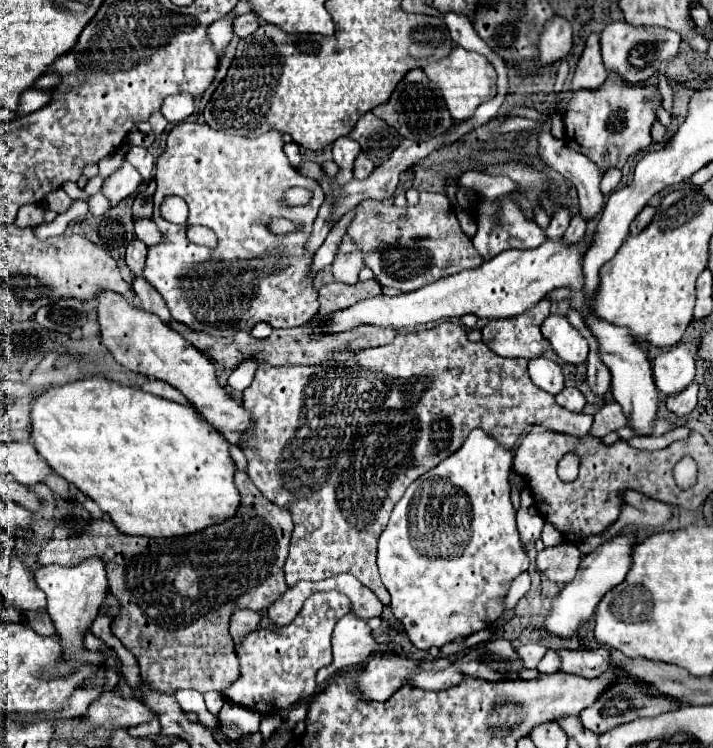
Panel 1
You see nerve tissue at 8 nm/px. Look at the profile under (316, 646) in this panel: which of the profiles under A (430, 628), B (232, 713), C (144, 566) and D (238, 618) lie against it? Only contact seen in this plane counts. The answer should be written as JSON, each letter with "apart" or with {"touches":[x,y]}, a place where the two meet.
{"A":"apart","B":{"touches":[244,706]},"C":{"touches":[239,672]},"D":{"touches":[245,636]}}

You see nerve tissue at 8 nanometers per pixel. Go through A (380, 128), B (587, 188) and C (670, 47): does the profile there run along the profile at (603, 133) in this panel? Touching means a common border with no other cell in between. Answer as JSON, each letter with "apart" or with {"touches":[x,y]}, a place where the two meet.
{"A":"apart","B":{"touches":[583,154]},"C":{"touches":[624,79]}}

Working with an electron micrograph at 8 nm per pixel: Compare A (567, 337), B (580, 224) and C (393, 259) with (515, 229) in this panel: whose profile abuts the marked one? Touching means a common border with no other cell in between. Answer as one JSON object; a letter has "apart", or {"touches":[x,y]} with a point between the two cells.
{"A":"apart","B":{"touches":[568,226]},"C":{"touches":[475,248]}}

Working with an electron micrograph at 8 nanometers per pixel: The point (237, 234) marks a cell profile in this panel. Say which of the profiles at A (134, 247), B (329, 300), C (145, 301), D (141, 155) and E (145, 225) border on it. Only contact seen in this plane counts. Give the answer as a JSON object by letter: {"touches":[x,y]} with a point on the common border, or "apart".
{"A":{"touches":[145,261]},"B":{"touches":[318,305]},"C":{"touches":[160,295]},"D":{"touches":[154,165]},"E":{"touches":[160,232]}}

